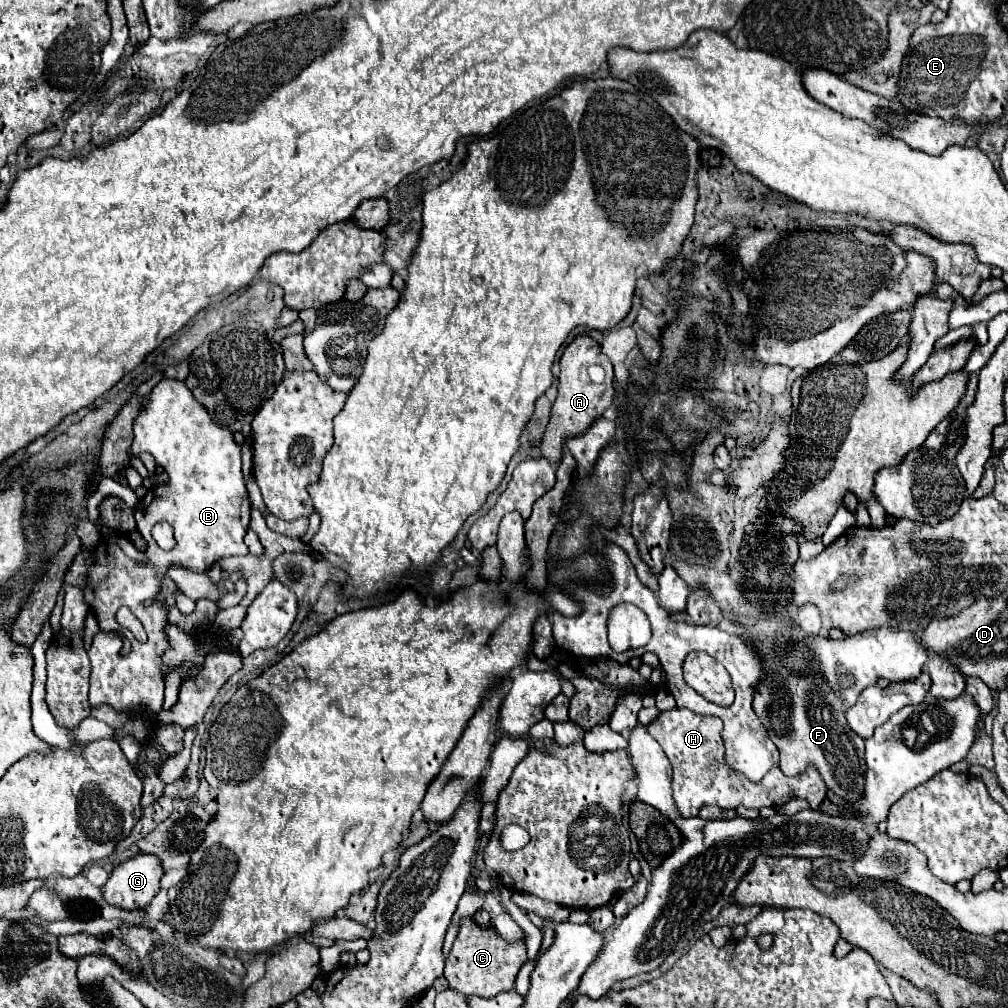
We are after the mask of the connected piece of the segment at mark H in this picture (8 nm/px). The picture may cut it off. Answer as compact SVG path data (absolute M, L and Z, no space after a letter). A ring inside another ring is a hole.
M672 708L660 712L658 718L648 726L648 732L658 740L672 764L672 798L682 818L698 816L702 806L778 808L792 798L806 798L810 806L816 810L820 802L826 798L828 788L814 766L808 766L808 770L804 770L798 776L784 776L778 766L772 766L770 772L758 784L748 780L742 772L734 772L724 758L722 720L718 716L700 716L686 708Z

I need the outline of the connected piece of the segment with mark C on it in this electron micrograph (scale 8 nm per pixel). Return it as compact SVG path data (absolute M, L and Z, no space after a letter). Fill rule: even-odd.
M474 916L460 920L458 936L452 944L450 954L446 956L444 976L450 982L450 988L464 992L466 996L482 996L492 998L504 990L514 988L514 980L522 964L526 962L526 944L524 940L508 942L504 940L496 928L490 926L478 926Z

